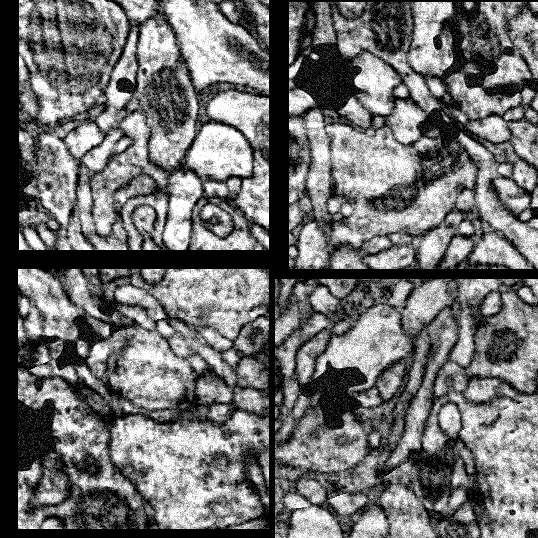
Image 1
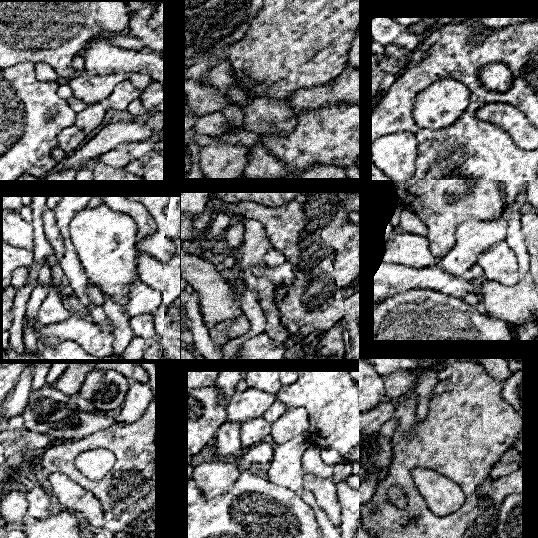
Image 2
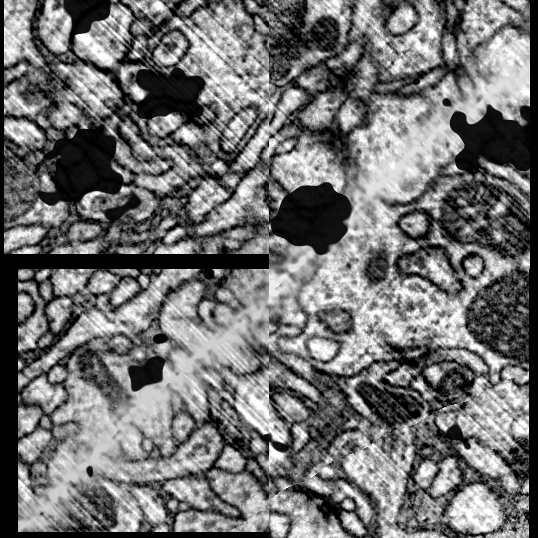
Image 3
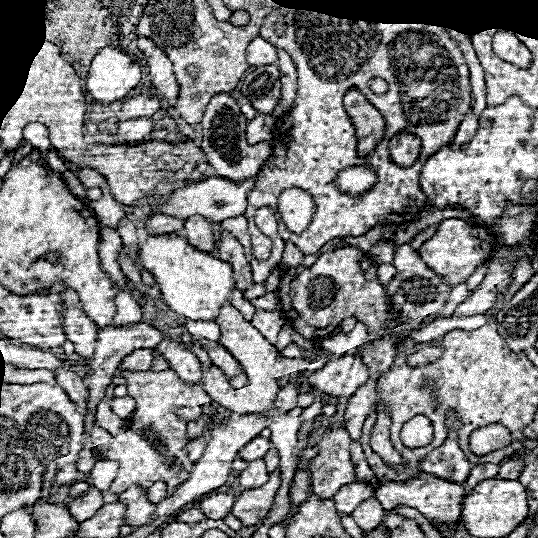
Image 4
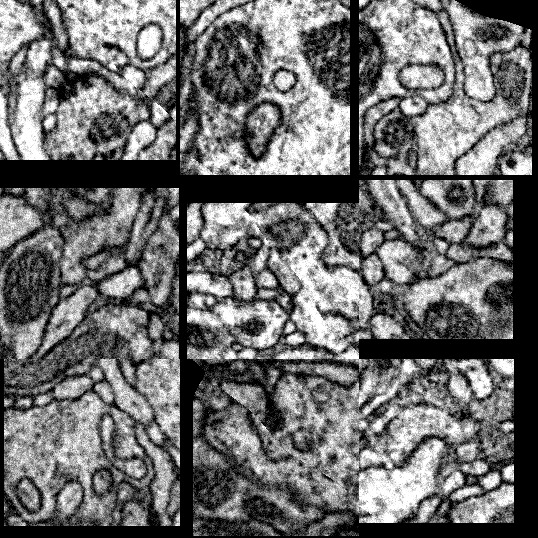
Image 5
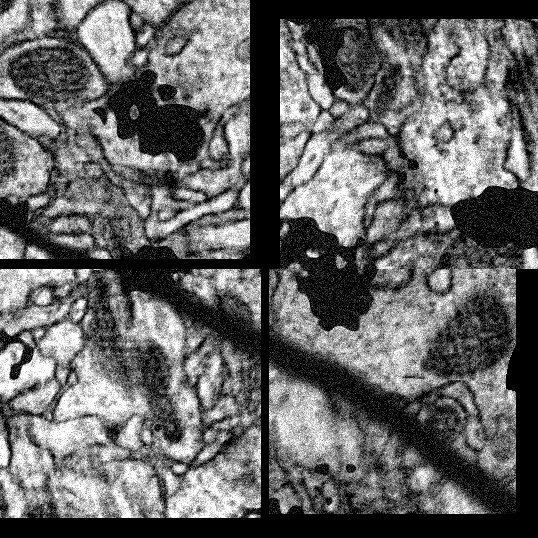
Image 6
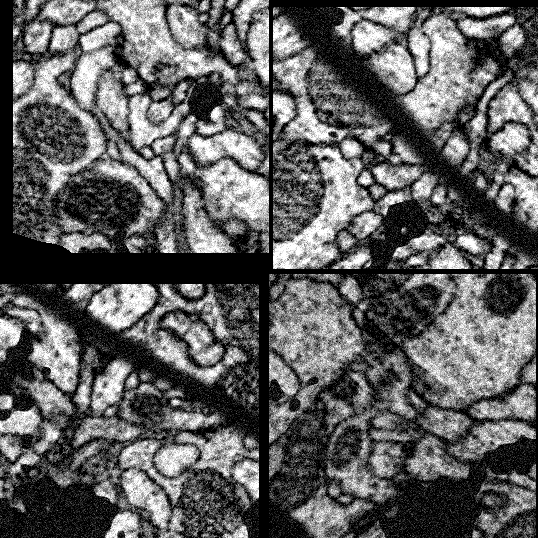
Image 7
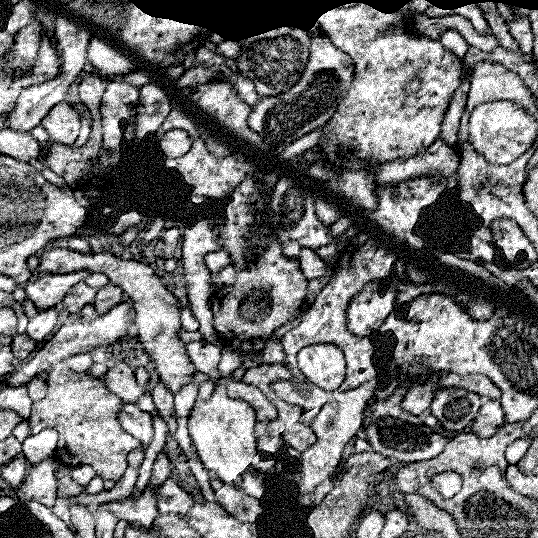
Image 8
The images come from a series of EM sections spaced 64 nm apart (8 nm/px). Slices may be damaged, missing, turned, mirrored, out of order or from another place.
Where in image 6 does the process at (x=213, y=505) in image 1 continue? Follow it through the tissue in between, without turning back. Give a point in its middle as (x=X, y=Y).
(x=456, y=147)

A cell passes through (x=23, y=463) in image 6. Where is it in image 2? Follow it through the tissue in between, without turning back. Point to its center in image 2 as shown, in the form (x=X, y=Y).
(x=228, y=443)

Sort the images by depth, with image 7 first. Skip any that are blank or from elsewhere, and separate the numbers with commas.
7, 2, 8, 4, 3, 1, 5, 6

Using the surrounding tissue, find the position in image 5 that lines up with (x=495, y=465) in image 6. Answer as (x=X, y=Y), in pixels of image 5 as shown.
(x=448, y=87)

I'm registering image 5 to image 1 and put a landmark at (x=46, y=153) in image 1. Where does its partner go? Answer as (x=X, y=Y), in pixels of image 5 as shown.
(x=159, y=282)

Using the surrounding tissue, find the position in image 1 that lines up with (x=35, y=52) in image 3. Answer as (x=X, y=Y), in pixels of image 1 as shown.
(x=205, y=83)

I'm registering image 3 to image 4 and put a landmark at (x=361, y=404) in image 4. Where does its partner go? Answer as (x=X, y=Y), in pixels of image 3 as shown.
(x=176, y=182)

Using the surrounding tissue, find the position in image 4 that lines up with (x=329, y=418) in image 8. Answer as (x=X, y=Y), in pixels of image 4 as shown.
(x=222, y=207)

